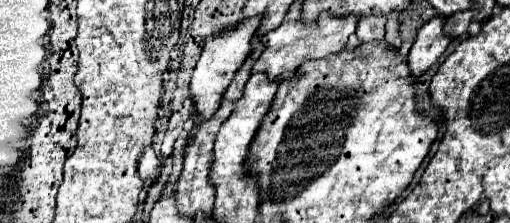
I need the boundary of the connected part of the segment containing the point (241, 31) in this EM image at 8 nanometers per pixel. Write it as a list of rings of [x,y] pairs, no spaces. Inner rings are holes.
[[[244,21],[244,25],[236,23],[232,25],[232,29],[224,29],[224,33],[216,33],[216,37],[208,37],[208,41],[204,43],[202,55],[194,67],[190,81],[194,107],[196,111],[202,113],[200,121],[206,121],[208,117],[212,117],[212,113],[216,113],[216,105],[220,105],[220,93],[228,89],[236,69],[244,65],[244,57],[248,57],[248,49],[252,49],[250,41],[252,41],[252,33],[256,33],[256,25],[260,23],[258,21]]]

